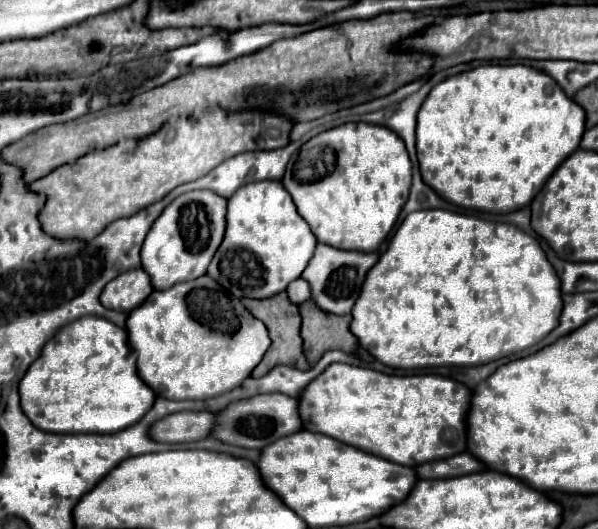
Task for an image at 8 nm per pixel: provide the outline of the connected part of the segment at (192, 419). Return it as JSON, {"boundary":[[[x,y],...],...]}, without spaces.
{"boundary":[[[179,411],[153,423],[149,435],[161,443],[191,443],[209,437],[213,421],[215,415],[209,411]]]}

